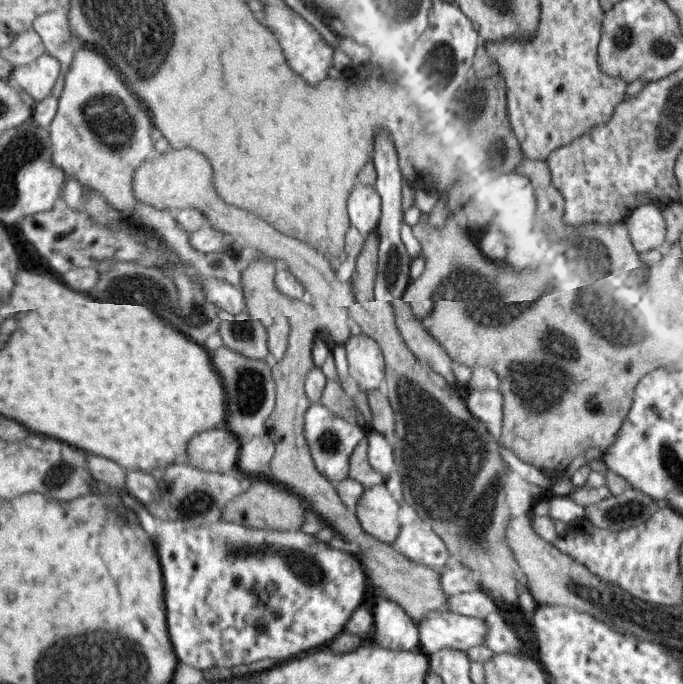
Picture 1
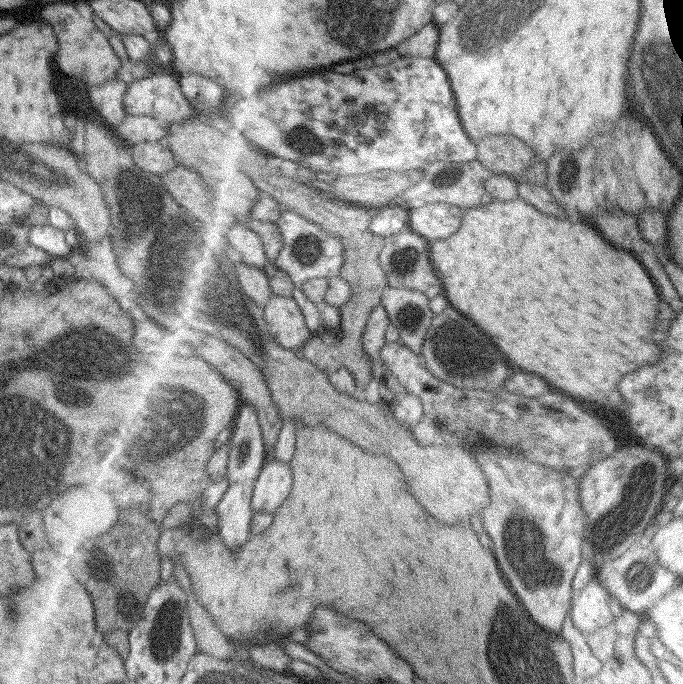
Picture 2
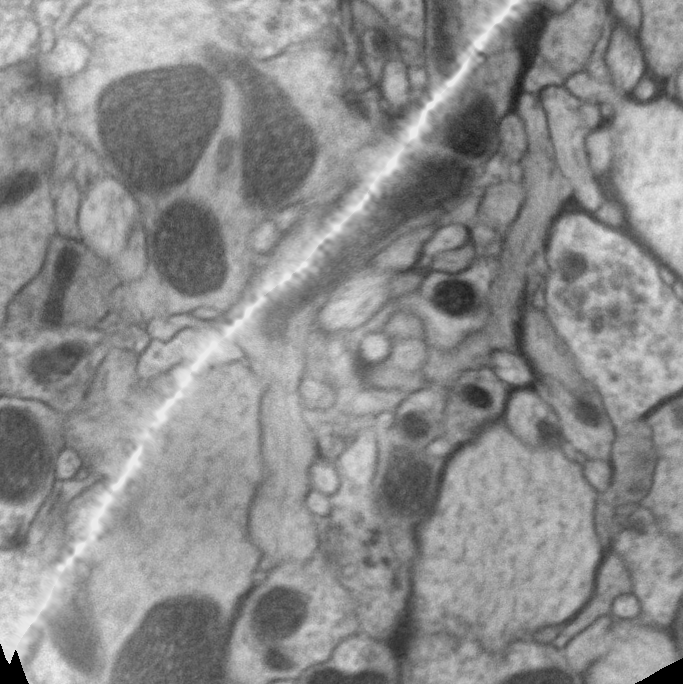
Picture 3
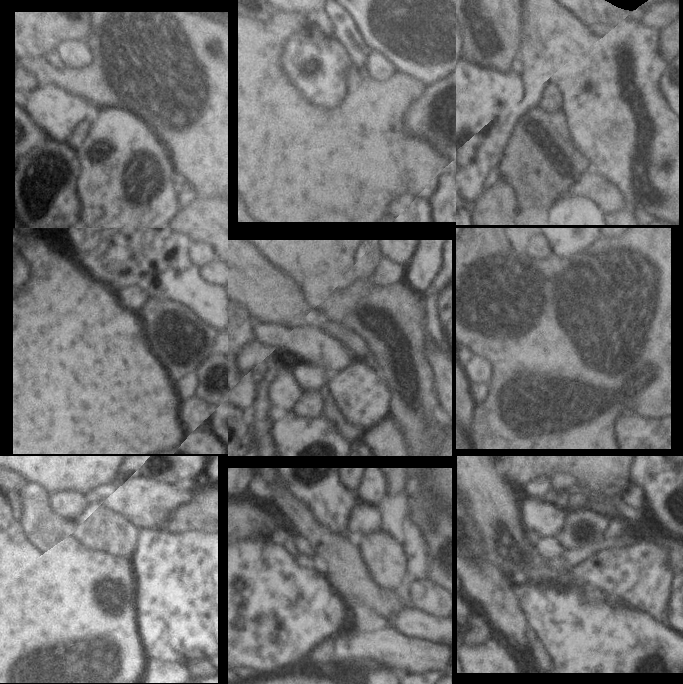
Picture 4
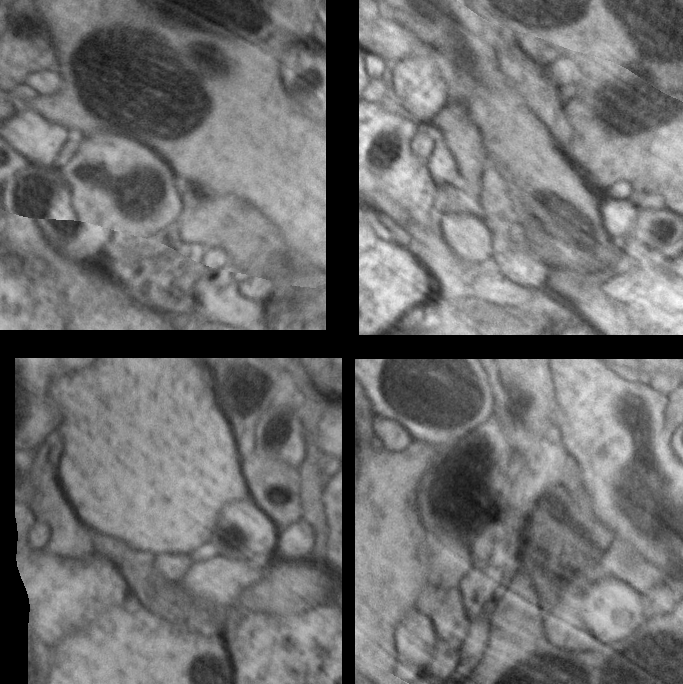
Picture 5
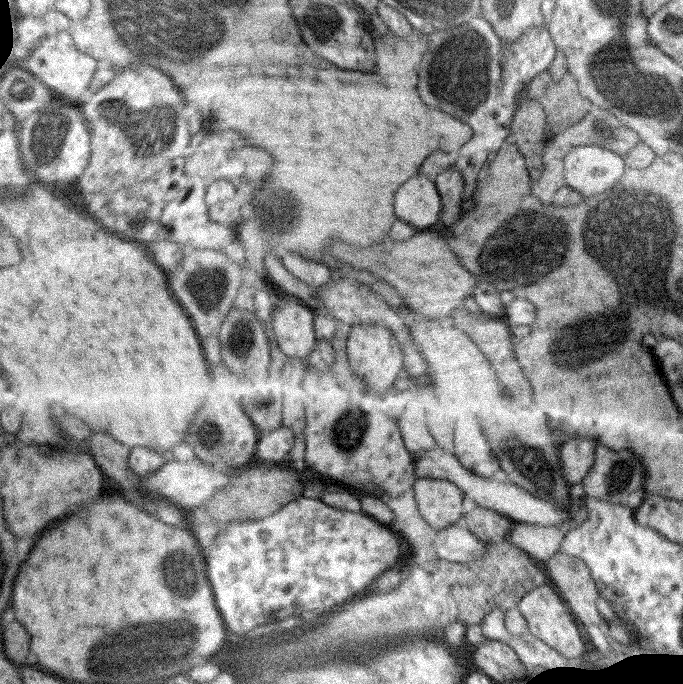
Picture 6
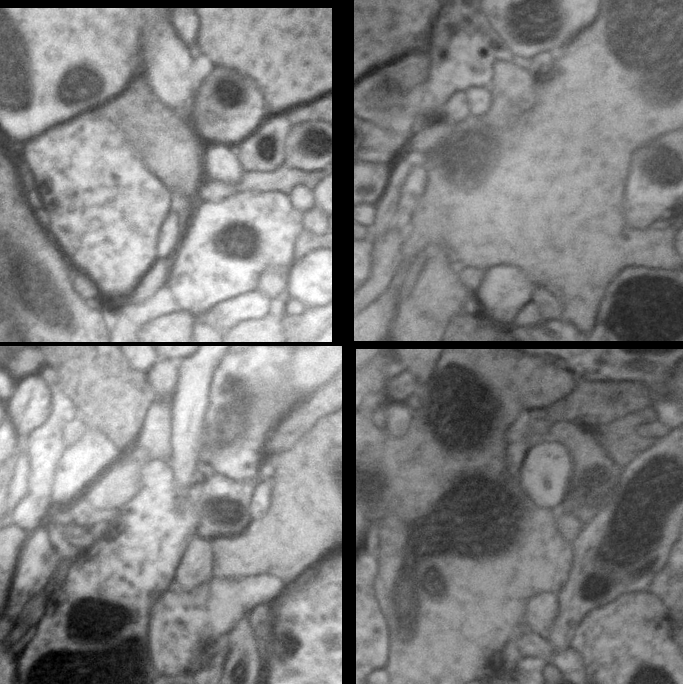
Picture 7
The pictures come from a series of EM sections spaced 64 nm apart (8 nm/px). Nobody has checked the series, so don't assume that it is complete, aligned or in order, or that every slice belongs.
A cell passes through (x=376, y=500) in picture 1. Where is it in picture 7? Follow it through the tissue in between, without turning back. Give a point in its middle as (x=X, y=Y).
(x=167, y=337)

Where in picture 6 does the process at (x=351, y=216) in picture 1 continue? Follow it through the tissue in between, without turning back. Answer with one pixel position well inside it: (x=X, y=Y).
(x=418, y=204)

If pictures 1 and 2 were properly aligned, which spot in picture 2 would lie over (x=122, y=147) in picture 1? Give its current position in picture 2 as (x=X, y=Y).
(x=515, y=533)

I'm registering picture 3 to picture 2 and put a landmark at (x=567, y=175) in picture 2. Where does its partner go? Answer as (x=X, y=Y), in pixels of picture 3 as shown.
(x=634, y=526)

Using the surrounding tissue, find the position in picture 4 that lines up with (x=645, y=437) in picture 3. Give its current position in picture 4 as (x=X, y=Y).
(x=108, y=545)

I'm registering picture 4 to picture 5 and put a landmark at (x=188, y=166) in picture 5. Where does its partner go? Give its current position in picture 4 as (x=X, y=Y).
(x=186, y=163)

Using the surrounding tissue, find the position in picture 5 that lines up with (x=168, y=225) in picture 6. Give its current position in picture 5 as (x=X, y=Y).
(x=199, y=298)

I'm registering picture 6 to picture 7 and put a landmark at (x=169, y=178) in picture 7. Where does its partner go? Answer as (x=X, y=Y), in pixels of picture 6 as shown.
(x=283, y=498)

